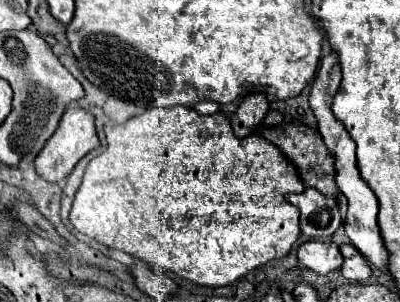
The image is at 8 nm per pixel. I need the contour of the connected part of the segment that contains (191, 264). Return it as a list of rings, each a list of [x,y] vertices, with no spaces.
[[[185,106],[151,108],[125,124],[107,124],[105,134],[107,150],[87,164],[69,212],[77,232],[201,286],[235,284],[259,266],[287,256],[297,242],[299,210],[285,202],[285,194],[305,190],[295,166],[265,138],[239,140],[225,114],[203,116]]]

